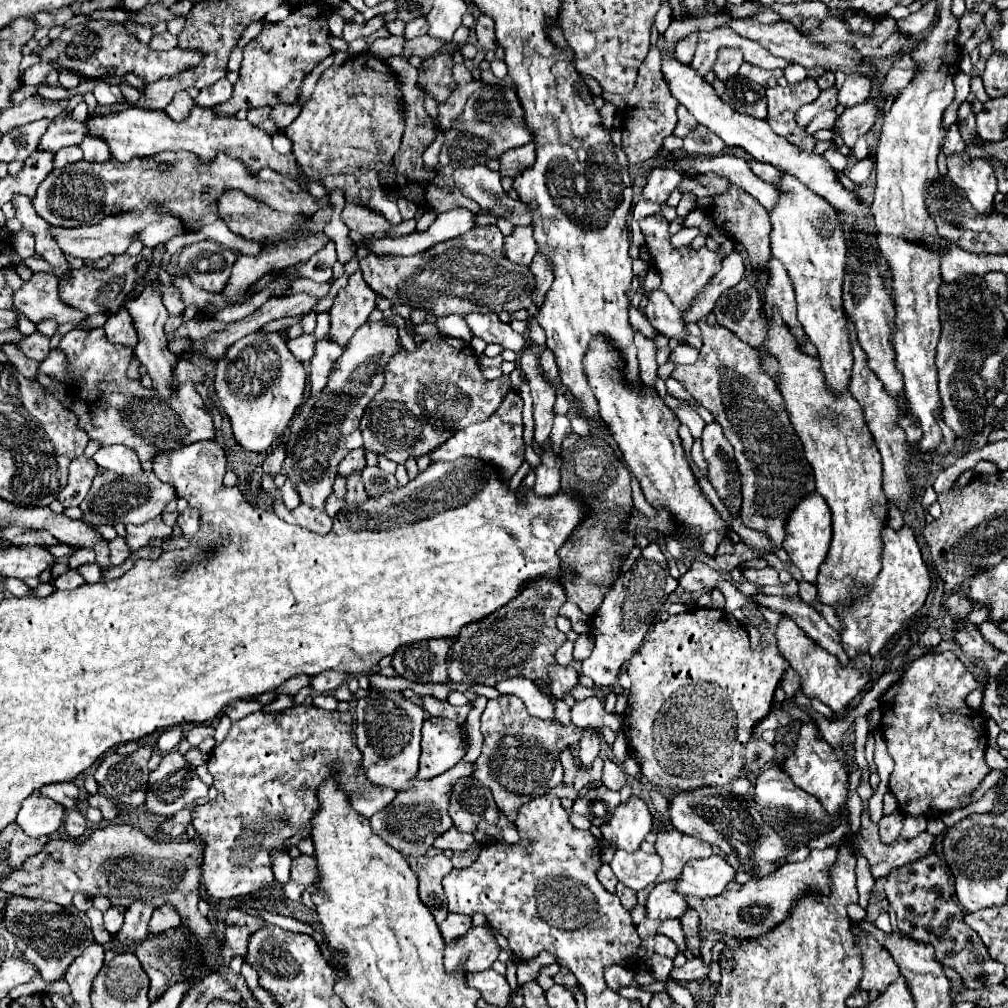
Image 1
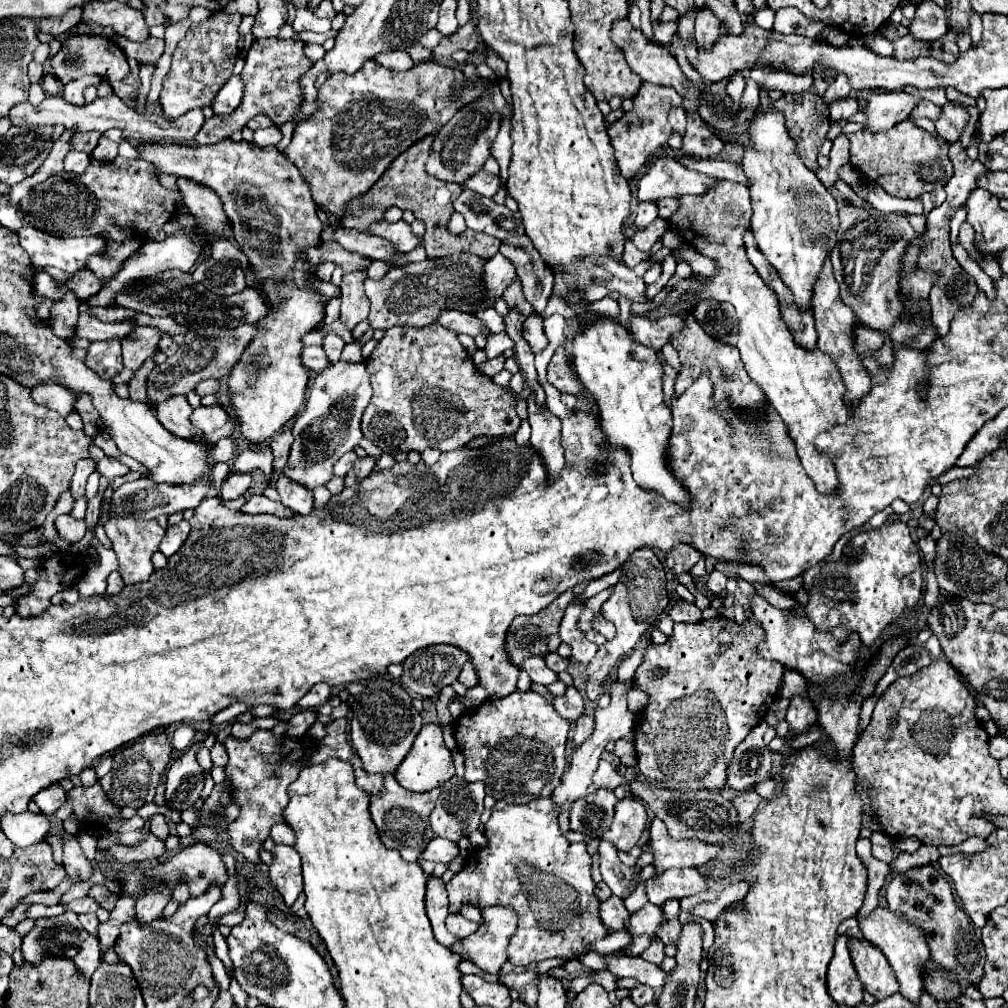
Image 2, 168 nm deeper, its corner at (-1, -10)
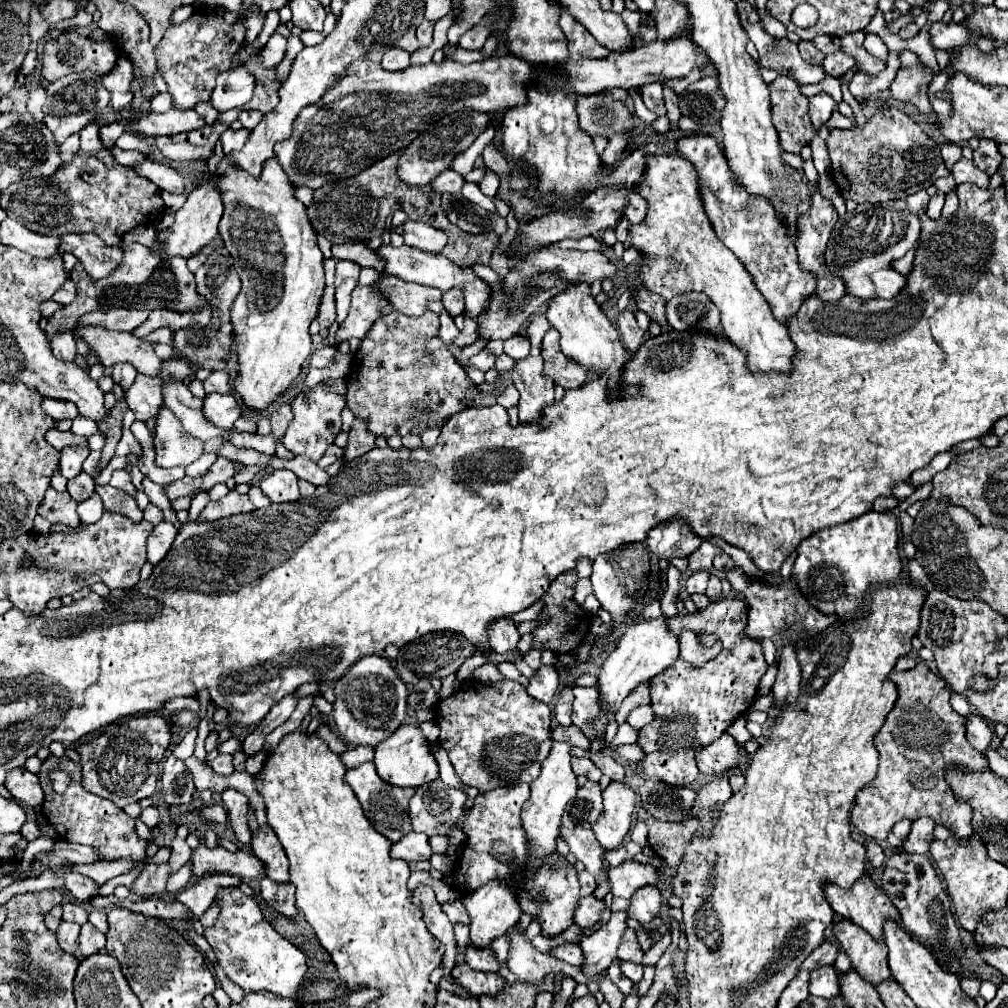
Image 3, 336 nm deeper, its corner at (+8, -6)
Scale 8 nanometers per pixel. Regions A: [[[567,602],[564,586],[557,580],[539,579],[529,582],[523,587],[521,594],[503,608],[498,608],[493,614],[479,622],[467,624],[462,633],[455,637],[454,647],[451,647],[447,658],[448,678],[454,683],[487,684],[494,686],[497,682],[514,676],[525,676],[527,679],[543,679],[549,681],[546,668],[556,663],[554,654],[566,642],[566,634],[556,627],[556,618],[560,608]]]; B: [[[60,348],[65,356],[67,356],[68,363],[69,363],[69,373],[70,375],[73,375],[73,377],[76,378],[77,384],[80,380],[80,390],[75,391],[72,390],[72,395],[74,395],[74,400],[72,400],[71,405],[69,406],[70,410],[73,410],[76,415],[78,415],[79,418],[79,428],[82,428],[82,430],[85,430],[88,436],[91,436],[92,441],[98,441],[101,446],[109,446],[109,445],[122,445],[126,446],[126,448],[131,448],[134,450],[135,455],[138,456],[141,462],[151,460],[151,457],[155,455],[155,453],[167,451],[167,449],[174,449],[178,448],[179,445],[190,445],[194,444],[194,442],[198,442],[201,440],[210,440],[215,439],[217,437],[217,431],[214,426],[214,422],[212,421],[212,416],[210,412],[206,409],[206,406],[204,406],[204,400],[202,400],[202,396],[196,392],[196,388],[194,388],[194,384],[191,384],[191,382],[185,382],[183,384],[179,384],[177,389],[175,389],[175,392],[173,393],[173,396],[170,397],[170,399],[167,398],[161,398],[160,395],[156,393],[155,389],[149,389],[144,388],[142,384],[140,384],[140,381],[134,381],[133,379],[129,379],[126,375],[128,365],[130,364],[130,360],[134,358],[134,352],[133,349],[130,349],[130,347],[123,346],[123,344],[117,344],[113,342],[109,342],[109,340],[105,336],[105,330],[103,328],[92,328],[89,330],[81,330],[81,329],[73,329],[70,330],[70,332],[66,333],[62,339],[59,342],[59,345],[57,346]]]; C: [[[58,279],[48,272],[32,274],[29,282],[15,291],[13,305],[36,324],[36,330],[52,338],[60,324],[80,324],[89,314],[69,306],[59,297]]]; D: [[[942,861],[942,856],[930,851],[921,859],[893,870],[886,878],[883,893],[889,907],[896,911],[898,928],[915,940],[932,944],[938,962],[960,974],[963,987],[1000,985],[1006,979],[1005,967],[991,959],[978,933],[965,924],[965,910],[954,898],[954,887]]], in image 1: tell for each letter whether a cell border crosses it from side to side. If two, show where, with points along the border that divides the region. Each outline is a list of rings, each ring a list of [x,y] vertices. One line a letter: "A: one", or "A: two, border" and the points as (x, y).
A: one
B: one
C: two, border (34, 322), (44, 317), (49, 317), (58, 325)
D: one

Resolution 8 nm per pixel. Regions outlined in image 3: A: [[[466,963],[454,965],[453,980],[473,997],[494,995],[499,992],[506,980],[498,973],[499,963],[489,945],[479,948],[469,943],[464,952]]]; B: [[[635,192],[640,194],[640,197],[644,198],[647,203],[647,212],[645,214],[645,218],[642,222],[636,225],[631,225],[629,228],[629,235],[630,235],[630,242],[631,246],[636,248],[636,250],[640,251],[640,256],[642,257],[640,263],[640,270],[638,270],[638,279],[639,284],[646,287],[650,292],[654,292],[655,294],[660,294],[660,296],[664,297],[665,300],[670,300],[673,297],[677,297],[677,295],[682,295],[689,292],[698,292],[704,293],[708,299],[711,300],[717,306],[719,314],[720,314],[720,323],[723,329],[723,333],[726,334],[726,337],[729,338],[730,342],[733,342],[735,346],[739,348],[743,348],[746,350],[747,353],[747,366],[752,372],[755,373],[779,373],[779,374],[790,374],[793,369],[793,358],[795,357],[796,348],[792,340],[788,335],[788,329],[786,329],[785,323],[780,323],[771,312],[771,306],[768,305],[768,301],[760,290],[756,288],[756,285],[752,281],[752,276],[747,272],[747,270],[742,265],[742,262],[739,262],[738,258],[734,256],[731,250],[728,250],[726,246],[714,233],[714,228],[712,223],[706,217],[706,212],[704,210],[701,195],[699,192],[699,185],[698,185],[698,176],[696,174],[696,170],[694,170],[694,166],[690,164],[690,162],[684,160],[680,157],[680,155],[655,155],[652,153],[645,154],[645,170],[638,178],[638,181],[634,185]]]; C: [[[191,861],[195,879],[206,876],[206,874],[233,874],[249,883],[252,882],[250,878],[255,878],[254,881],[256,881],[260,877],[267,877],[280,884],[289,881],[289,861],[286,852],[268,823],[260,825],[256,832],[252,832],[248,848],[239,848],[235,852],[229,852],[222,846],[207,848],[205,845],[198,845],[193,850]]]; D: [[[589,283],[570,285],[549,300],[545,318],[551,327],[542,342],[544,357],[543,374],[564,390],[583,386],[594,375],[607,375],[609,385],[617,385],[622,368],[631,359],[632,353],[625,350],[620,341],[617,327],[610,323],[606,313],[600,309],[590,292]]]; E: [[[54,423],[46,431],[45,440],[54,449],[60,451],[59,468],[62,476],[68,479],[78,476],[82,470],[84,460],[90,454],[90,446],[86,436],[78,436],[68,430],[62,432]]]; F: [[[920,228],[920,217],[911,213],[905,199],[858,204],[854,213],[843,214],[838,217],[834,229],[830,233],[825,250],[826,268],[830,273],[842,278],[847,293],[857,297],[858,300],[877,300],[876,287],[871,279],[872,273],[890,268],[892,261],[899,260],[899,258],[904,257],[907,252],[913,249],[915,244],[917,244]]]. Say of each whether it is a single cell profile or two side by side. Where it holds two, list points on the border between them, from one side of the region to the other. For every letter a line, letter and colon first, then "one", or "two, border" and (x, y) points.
A: two, border (465, 964), (473, 969), (497, 973)
B: one
C: two, border (247, 848), (264, 866), (265, 876)
D: two, border (551, 327), (559, 333), (561, 351), (583, 365), (590, 373)
E: two, border (87, 443), (65, 445), (58, 450)
F: one

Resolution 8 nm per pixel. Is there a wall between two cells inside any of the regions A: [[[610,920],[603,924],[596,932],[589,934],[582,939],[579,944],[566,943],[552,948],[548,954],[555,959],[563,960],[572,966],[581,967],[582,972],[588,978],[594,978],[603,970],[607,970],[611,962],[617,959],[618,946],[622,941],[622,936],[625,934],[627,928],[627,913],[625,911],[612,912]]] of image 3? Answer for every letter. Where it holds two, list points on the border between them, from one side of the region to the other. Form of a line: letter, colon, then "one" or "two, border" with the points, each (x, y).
A: two, border (579, 944), (581, 956), (584, 959), (581, 967)

